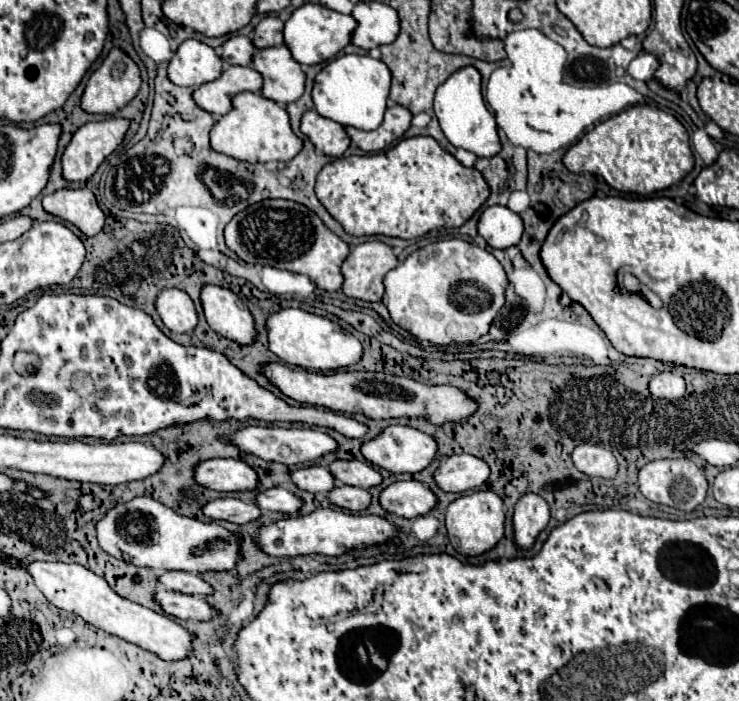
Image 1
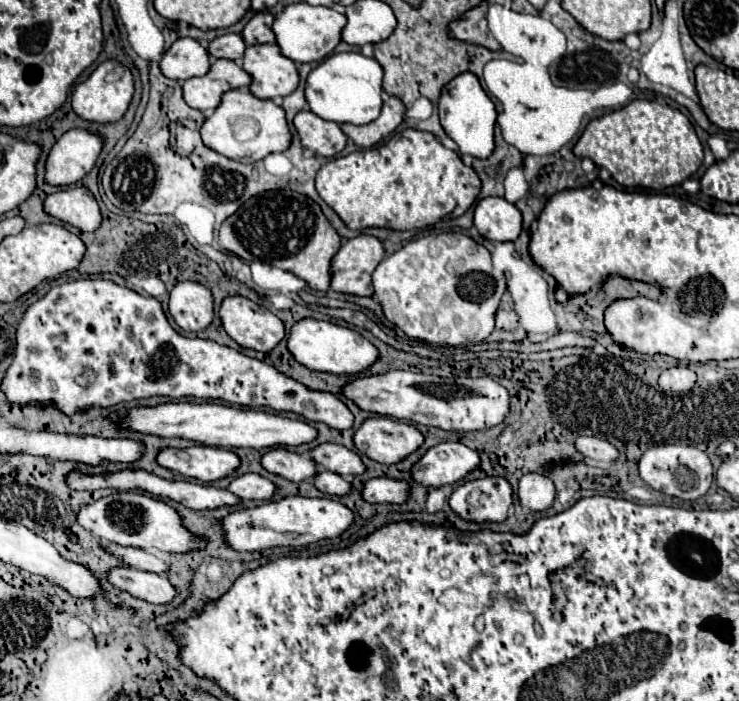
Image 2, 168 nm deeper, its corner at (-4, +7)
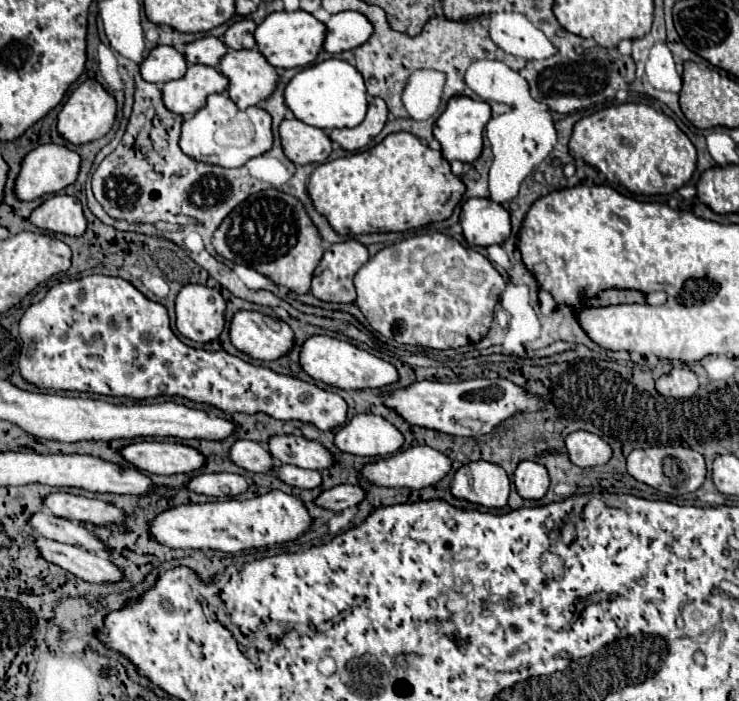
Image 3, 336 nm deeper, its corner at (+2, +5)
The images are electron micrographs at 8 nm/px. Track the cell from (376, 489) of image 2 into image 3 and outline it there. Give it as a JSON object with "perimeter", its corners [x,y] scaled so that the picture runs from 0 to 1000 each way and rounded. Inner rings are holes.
{"perimeter":[[[456,692],[445,700],[437,700],[429,712],[429,720],[442,723],[448,729],[464,729],[486,720],[497,706],[497,698],[486,692]]]}

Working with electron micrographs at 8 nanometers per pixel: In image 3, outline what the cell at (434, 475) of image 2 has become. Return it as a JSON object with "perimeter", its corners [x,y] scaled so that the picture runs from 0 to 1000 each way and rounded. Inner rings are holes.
{"perimeter":[[[567,635],[567,638],[553,638],[548,643],[543,643],[540,649],[529,649],[524,655],[499,660],[491,666],[491,680],[507,692],[518,692],[518,695],[553,695],[553,698],[572,698],[581,692],[591,692],[608,672],[610,672],[613,658],[591,643],[583,641],[578,635]]]}

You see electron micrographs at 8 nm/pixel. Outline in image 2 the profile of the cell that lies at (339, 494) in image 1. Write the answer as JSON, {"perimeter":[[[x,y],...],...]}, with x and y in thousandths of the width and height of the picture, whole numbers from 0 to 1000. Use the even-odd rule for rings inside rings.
{"perimeter":[[[434,669],[434,672],[426,678],[424,692],[426,692],[434,703],[459,706],[459,709],[475,700],[475,689],[472,689],[467,680],[456,678],[456,675],[448,675],[448,672],[440,672],[440,669]]]}

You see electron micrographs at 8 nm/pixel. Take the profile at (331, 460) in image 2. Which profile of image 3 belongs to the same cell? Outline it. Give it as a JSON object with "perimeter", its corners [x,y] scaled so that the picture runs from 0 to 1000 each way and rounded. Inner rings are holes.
{"perimeter":[[[375,621],[364,626],[364,643],[378,660],[413,666],[413,669],[445,669],[453,663],[453,652],[429,629],[399,621]]]}

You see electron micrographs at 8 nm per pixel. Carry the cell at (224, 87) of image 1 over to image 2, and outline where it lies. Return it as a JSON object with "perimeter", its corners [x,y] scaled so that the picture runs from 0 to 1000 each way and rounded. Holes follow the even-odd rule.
{"perimeter":[[[291,84],[275,110],[258,110],[248,116],[245,124],[248,141],[256,153],[269,158],[288,158],[304,130],[337,124],[337,118],[340,110],[318,87]]]}

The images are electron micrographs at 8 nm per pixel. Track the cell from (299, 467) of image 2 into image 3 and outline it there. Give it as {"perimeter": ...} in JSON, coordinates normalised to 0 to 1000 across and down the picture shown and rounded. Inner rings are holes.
{"perimeter":[[[318,629],[313,638],[313,655],[318,663],[340,672],[340,675],[364,675],[372,669],[372,655],[364,649],[364,641],[345,629]]]}

